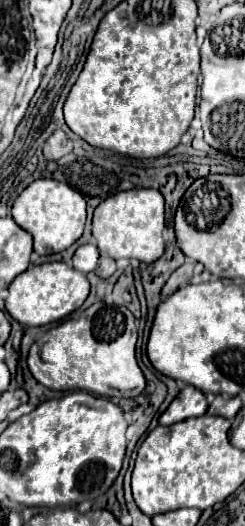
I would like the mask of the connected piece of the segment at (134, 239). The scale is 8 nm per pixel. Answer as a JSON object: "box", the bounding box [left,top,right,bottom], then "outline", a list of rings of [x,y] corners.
{"box":[92,189,164,263],"outline":[[[130,189],[104,199],[92,217],[92,237],[100,253],[112,259],[138,259],[152,263],[164,253],[164,197],[156,189]]]}

